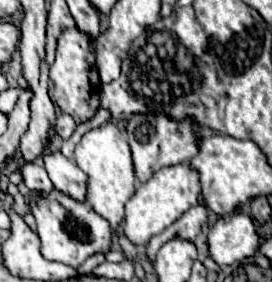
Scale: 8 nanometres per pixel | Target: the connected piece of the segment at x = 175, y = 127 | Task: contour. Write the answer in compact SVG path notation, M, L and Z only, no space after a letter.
M138 114L128 120L126 132L128 132L128 144L132 148L132 158L134 158L134 172L140 182L146 182L154 172L166 166L188 162L198 152L198 138L194 134L194 124L190 120L174 122L166 116Z

